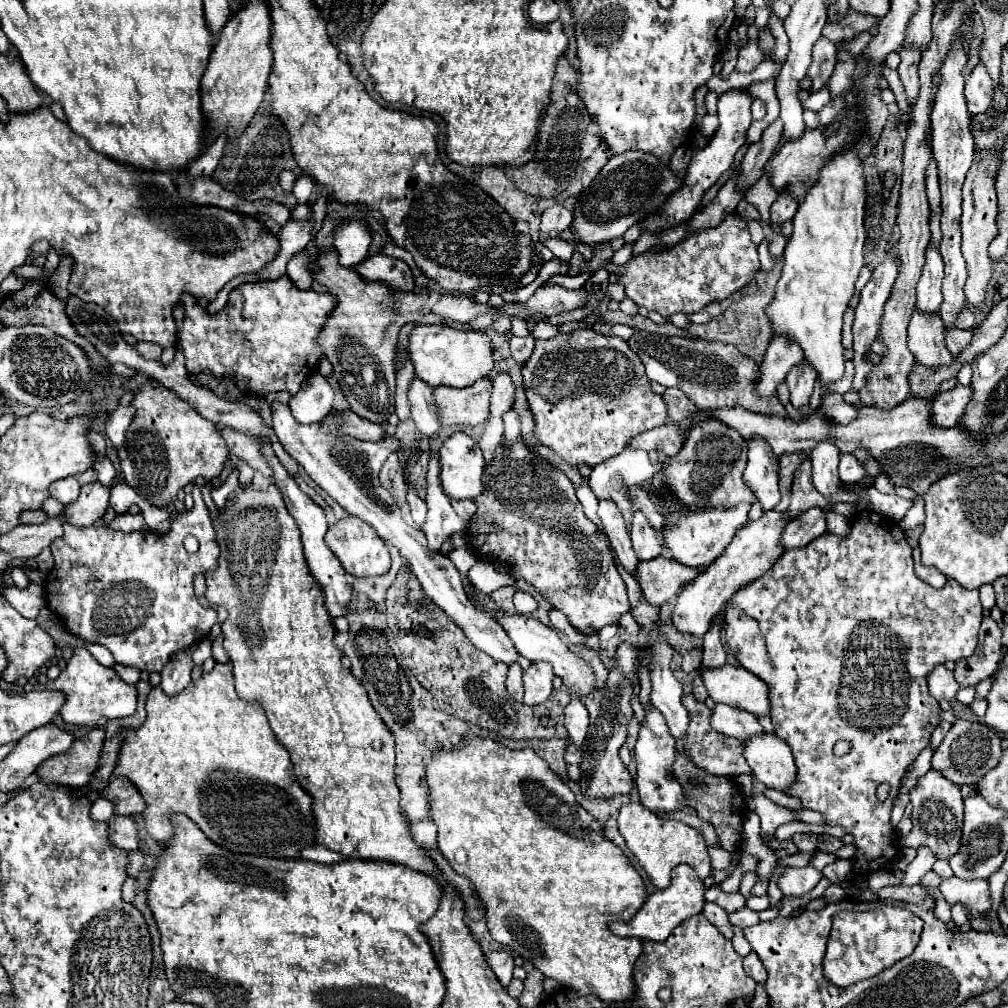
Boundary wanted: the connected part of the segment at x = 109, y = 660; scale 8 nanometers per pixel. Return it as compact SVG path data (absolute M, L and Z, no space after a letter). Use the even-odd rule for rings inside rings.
M86 643L86 649L88 649L102 665L108 665L108 667L114 665L114 657L110 655L110 651L106 651L106 647L98 647L98 645L94 645L94 643Z

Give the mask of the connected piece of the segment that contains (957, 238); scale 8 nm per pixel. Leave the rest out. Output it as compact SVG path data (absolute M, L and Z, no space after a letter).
M960 33L954 35L954 43L950 47L952 51L946 55L942 69L940 69L940 87L934 99L934 109L932 109L932 153L938 163L938 181L940 181L940 193L942 193L942 241L940 241L940 253L946 263L946 275L944 275L944 285L942 285L942 295L944 301L940 305L940 317L946 327L952 325L952 321L958 317L962 311L966 297L964 297L964 283L966 283L966 261L960 251L960 241L962 241L962 231L960 231L960 203L962 203L962 185L964 177L972 165L974 157L974 137L970 135L970 113L966 109L966 99L964 99L964 75L962 69L966 67L966 51L962 47Z

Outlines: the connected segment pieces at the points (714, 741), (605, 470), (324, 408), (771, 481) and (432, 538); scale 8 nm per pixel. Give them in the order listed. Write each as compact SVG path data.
M684 695L682 697L682 703L690 715L690 725L688 725L688 731L686 731L686 739L682 741L684 743L684 751L688 753L688 757L702 769L706 769L708 773L712 775L724 775L724 777L738 777L742 773L750 773L750 767L746 763L746 759L742 757L742 749L744 749L744 743L740 739L732 739L732 737L726 737L726 735L720 735L718 731L714 731L710 727L710 715L712 711L696 701L692 695Z
M626 447L620 455L596 465L590 473L588 485L598 499L612 499L624 503L624 511L632 507L626 499L626 489L632 485L644 485L650 481L660 467L652 465L646 451L634 451Z
M314 373L288 401L288 407L298 423L320 423L332 411L332 401L334 387L320 373Z
M754 437L748 441L748 465L744 471L744 481L756 493L764 511L770 511L780 501L778 491L778 459L774 457L770 445L764 439Z
M432 453L430 467L428 467L428 515L422 525L422 531L426 535L430 551L438 553L442 543L448 535L464 531L468 527L468 521L460 519L456 511L450 505L450 499L440 487L440 465L438 465L438 453Z

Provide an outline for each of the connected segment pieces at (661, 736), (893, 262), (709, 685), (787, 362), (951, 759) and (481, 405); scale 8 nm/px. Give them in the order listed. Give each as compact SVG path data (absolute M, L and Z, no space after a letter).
M650 705L646 709L644 721L640 723L640 735L636 741L636 763L638 763L636 787L640 791L640 803L650 811L676 811L686 805L682 787L672 777L674 757L676 757L676 739L668 733L662 715Z
M886 255L884 263L878 265L874 271L872 271L872 277L870 281L862 287L860 291L860 303L856 307L856 317L854 317L854 327L852 327L852 335L854 335L854 365L856 365L856 375L854 375L854 391L860 391L866 383L866 377L870 375L872 371L872 363L866 359L866 353L870 353L870 345L876 341L876 335L878 335L878 325L880 325L880 319L882 319L882 307L884 303L888 301L890 297L890 289L892 289L892 283L894 279L898 277L898 259L892 257L892 255Z
M722 665L722 667L700 667L698 675L702 677L708 695L714 703L724 703L730 707L744 709L752 715L768 715L770 701L768 689L762 679L746 671L744 667L736 665Z
M774 335L768 345L766 359L760 365L756 393L760 397L772 397L780 381L786 379L790 367L798 365L802 359L802 349L798 349L796 343L790 343L790 339L782 339L782 335Z
M956 719L932 757L932 769L940 771L942 775L946 775L946 779L950 779L956 785L976 785L978 779L982 779L982 775L986 775L998 763L1000 753L1000 737L992 727L978 721Z
M478 379L466 389L434 387L434 399L440 409L442 425L480 425L490 417L492 381Z

